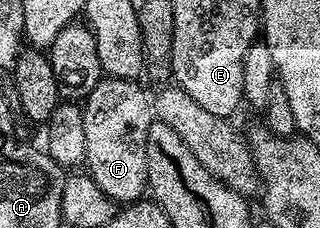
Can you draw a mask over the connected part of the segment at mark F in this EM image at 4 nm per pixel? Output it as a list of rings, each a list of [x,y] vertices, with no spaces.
[[[115,76],[104,78],[88,94],[81,105],[84,114],[84,146],[86,147],[85,167],[88,175],[115,202],[133,202],[143,199],[147,191],[146,183],[146,143],[148,126],[156,119],[151,97],[141,88],[141,83],[132,80],[121,80]]]

